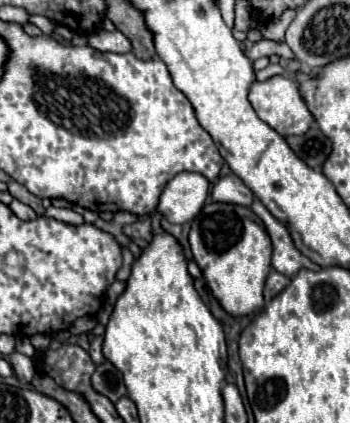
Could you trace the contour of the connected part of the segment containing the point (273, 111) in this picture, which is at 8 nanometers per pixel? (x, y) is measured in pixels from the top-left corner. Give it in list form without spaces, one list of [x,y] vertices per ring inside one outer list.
[[[275,75],[267,81],[255,81],[253,87],[249,89],[249,101],[259,119],[273,127],[279,135],[303,135],[313,121],[303,97],[299,95],[297,83],[285,75]]]

